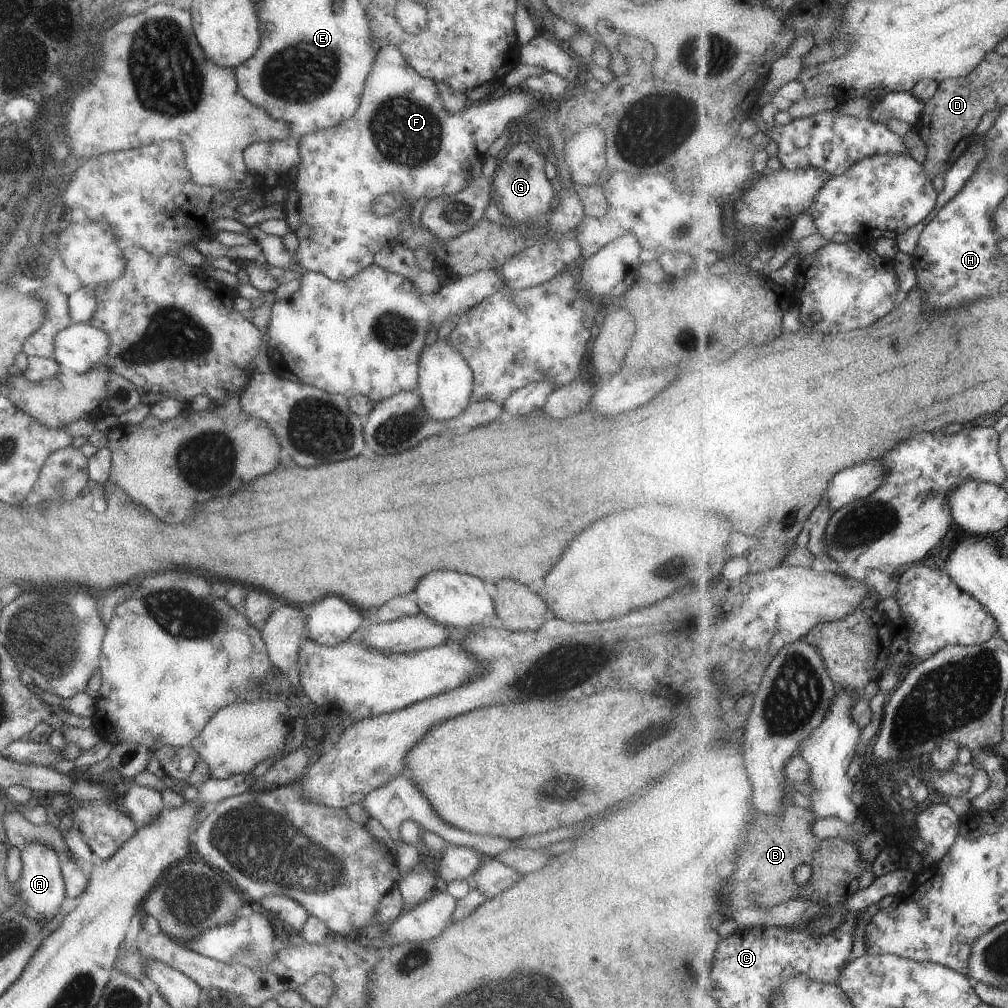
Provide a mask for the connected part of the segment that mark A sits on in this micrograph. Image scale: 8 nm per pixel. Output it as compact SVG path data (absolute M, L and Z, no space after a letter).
M43 843L25 844L19 850L21 871L14 884L14 890L17 898L25 901L19 913L40 921L50 920L58 912L59 905L65 897L57 854Z

